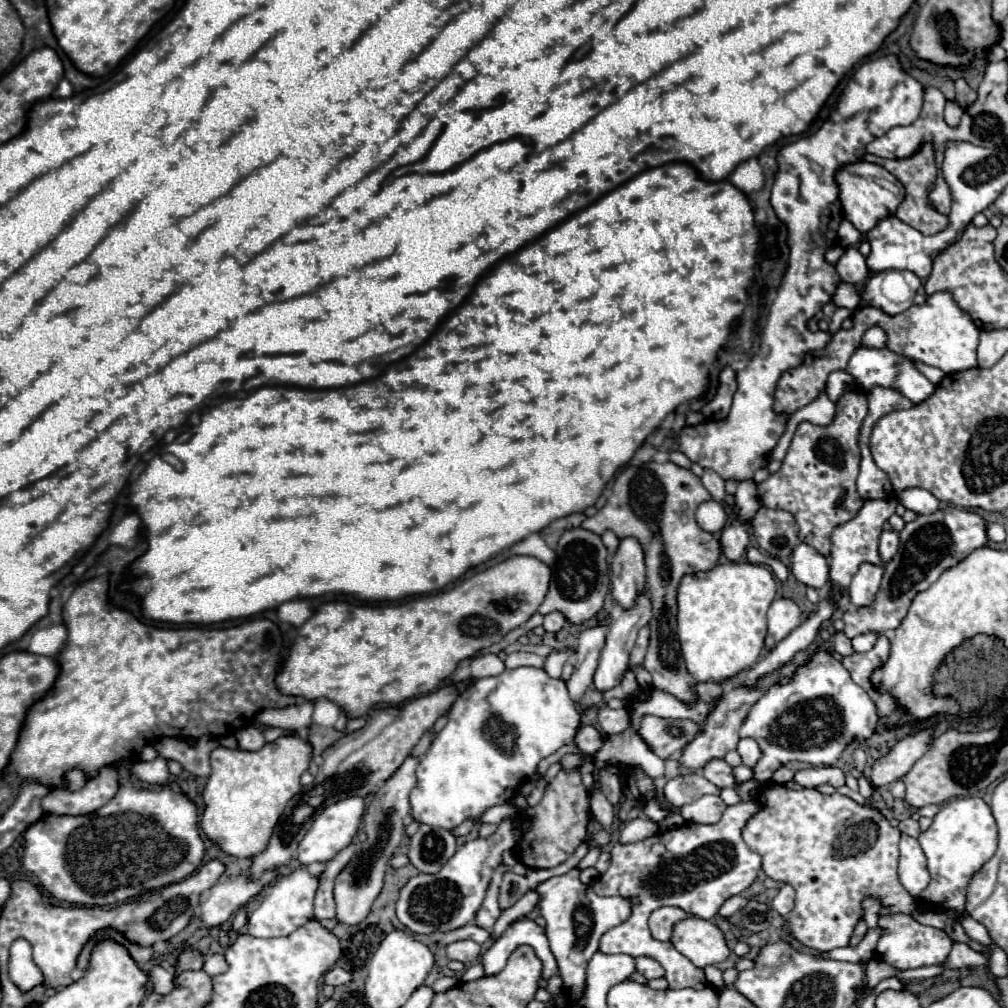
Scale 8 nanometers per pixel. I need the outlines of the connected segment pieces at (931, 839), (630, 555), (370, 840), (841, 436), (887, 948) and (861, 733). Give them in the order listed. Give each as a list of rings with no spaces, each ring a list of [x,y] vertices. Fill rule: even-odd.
[[[957,798],[947,802],[933,818],[929,830],[919,834],[919,844],[927,856],[927,868],[931,874],[931,882],[921,892],[919,902],[927,904],[931,910],[953,908],[963,914],[971,876],[979,872],[997,850],[997,826],[989,806],[981,798]]]
[[[623,538],[611,562],[611,596],[621,608],[635,606],[639,594],[645,592],[643,550],[635,538]]]
[[[405,758],[401,768],[379,788],[379,792],[373,796],[367,814],[365,814],[365,832],[367,840],[359,844],[359,850],[351,858],[351,862],[339,872],[335,878],[335,902],[337,902],[337,920],[343,924],[359,924],[367,918],[373,900],[381,892],[383,878],[385,878],[385,868],[389,858],[393,856],[395,848],[399,846],[405,826],[403,818],[409,814],[409,792],[415,788],[417,778],[415,778],[415,768],[417,768],[419,758]]]
[[[861,390],[845,392],[829,426],[815,426],[811,422],[797,426],[781,470],[757,486],[763,506],[791,512],[799,524],[799,540],[813,546],[825,558],[831,554],[831,532],[851,520],[863,506],[855,480],[859,476],[859,428],[865,416],[865,394]]]
[[[887,914],[879,918],[879,928],[881,928],[881,936],[877,942],[877,956],[899,968],[919,968],[919,966],[931,966],[931,964],[941,964],[949,955],[953,941],[945,931],[931,928],[931,926],[923,926],[919,924],[913,916],[905,916],[905,914]]]
[[[819,650],[805,664],[797,666],[789,684],[773,684],[753,704],[741,724],[741,736],[755,738],[763,750],[763,760],[753,768],[755,780],[771,780],[773,772],[791,760],[833,766],[847,744],[871,738],[877,722],[877,708],[867,692],[851,680],[839,660],[827,650]],[[781,718],[783,728],[779,726]]]

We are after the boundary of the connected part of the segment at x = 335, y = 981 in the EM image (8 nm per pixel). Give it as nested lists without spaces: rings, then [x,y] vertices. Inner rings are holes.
[[[333,968],[325,974],[325,984],[331,984],[331,986],[339,986],[339,984],[347,984],[351,982],[353,974],[349,970],[343,970],[343,968]]]

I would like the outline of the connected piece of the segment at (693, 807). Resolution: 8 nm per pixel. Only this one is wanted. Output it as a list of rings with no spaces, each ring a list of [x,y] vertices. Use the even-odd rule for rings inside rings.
[[[703,796],[695,802],[691,802],[689,806],[681,808],[681,816],[685,818],[685,822],[695,822],[695,824],[713,824],[721,818],[723,810],[727,806],[723,804],[723,800],[719,796]]]

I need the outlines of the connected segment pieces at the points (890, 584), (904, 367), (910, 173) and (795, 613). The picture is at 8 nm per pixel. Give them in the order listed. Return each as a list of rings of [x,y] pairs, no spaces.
[[[945,506],[943,512],[933,512],[929,516],[919,516],[909,522],[901,532],[899,552],[891,562],[885,564],[885,574],[881,582],[881,590],[875,602],[867,608],[859,608],[857,612],[845,612],[845,636],[853,638],[863,632],[885,632],[893,630],[905,618],[911,600],[917,592],[927,590],[945,570],[953,568],[961,560],[965,560],[973,550],[987,546],[987,520],[975,512],[959,510],[953,506]]]
[[[857,348],[855,354],[851,356],[847,368],[845,368],[851,376],[855,376],[855,382],[863,388],[863,390],[869,390],[871,386],[879,384],[879,386],[889,386],[889,388],[897,388],[901,390],[903,396],[907,396],[911,402],[919,404],[923,400],[927,400],[933,392],[935,392],[935,386],[915,368],[915,364],[895,352],[891,352],[889,348]]]
[[[923,144],[913,156],[909,158],[903,158],[903,160],[883,160],[879,156],[873,156],[873,154],[865,154],[863,160],[867,162],[873,162],[873,164],[879,164],[883,166],[885,170],[889,170],[903,186],[905,186],[905,200],[901,202],[899,206],[899,220],[913,226],[915,230],[923,232],[923,234],[935,234],[939,230],[943,230],[947,226],[947,216],[939,214],[931,200],[929,200],[929,192],[933,190],[935,186],[935,180],[937,180],[937,164],[935,164],[935,146],[933,144]]]
[[[779,598],[769,606],[767,620],[769,624],[767,624],[765,648],[773,648],[783,636],[787,636],[801,624],[801,612],[793,600]]]

